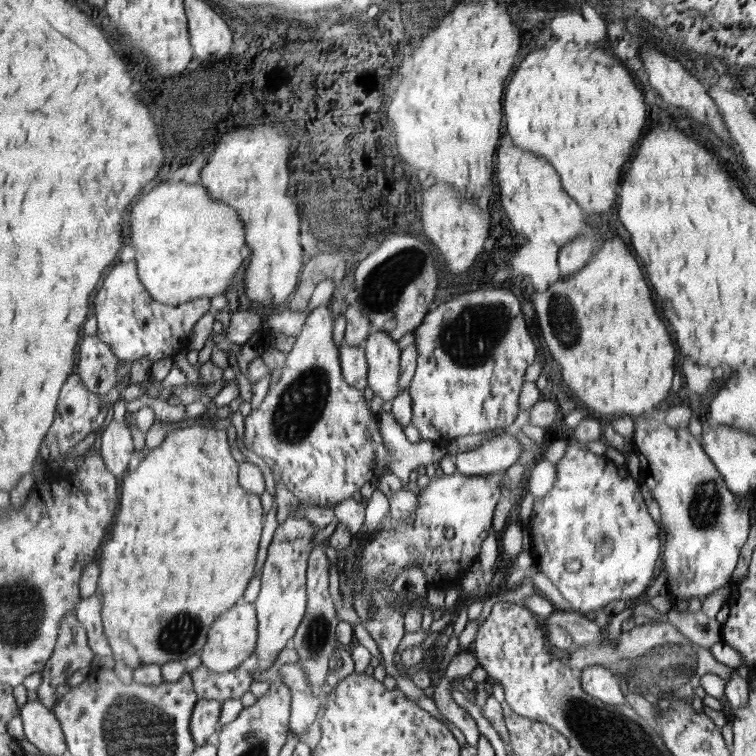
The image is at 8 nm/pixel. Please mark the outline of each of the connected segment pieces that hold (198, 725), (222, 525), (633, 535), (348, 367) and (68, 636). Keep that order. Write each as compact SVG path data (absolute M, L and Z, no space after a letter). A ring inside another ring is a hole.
M198 700L195 710L192 711L190 730L192 740L196 746L207 744L208 737L216 732L216 726L220 721L221 702L216 700Z
M201 425L176 428L169 432L166 439L156 448L149 449L146 456L135 470L128 471L123 475L123 496L120 497L120 510L116 518L116 530L112 530L112 542L108 546L103 546L100 552L101 575L97 580L97 590L103 596L103 609L101 610L105 635L108 637L110 646L114 652L114 662L124 660L133 670L143 664L159 664L173 660L183 661L189 656L198 654L207 644L209 630L213 622L231 609L238 600L244 596L244 590L254 576L254 566L256 566L256 556L258 556L258 544L260 544L260 534L262 534L262 501L261 496L254 493L248 494L240 482L238 482L238 461L230 452L228 444L228 434L226 429L217 430L212 427Z
M572 440L568 443L568 447L562 460L557 462L556 470L558 475L554 487L542 499L534 499L533 511L525 526L527 526L532 536L532 561L537 562L541 566L542 572L550 578L554 586L560 590L562 596L570 603L572 611L584 613L594 613L598 608L614 602L614 600L632 600L638 598L645 593L647 588L653 582L654 577L659 571L661 553L663 552L662 528L652 519L648 513L648 508L640 496L638 490L638 482L632 478L632 474L628 472L627 467L620 468L616 464L608 464L608 457L604 455L598 456L590 452L581 442Z
M342 344L340 347L339 359L341 369L344 370L344 378L349 385L362 390L368 387L368 364L365 357L363 345L351 347Z
M75 610L67 612L65 617L60 621L58 640L56 641L54 652L40 672L43 676L43 681L39 684L37 693L38 700L40 700L42 706L52 708L52 712L54 712L54 704L56 704L58 700L62 700L64 695L71 689L67 685L67 680L76 670L80 670L80 668L90 665L95 655L95 652L87 643L85 628L77 619Z

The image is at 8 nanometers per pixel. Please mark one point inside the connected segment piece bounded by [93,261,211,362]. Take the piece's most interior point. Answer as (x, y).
(134, 325)

